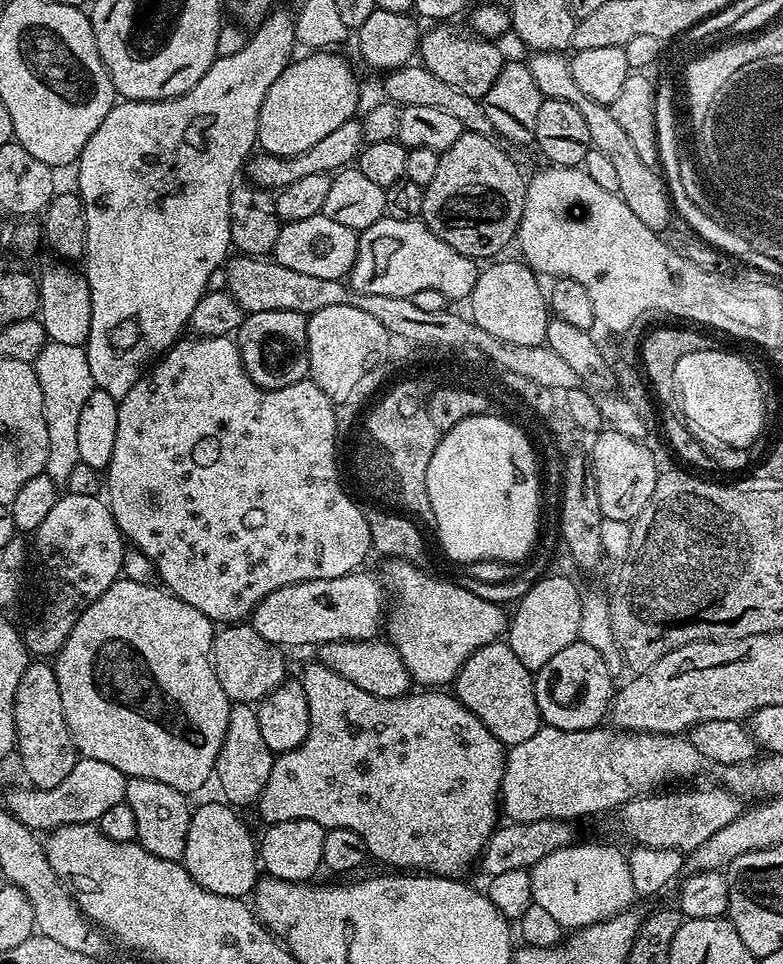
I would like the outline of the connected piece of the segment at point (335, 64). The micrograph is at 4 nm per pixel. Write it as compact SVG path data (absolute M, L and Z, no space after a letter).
M312 50L301 58L293 59L291 64L278 74L278 82L266 90L266 98L262 102L260 111L260 129L256 135L259 147L264 152L269 152L275 156L297 156L314 142L322 142L326 134L331 134L333 130L338 130L342 122L353 119L357 115L356 107L360 104L360 84L356 81L356 76L352 73L352 68L340 56L335 56L332 50Z

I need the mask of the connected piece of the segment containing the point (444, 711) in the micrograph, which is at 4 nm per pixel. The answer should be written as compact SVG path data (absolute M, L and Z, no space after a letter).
M313 662L302 675L302 683L306 690L306 702L310 706L310 730L306 738L289 752L281 752L272 761L270 778L266 778L266 786L258 801L260 816L268 824L290 822L291 820L309 820L318 822L324 829L345 828L354 830L354 834L362 834L362 842L366 842L368 855L374 861L381 860L389 864L392 870L423 870L428 874L459 877L460 872L468 868L468 863L474 861L484 851L491 834L498 827L496 815L501 815L500 783L504 777L504 761L506 759L505 745L501 744L486 726L482 726L479 718L470 711L455 695L444 690L416 690L398 698L378 698L374 694L366 694L366 690L358 690L354 682L346 682L342 674L334 674L326 665Z

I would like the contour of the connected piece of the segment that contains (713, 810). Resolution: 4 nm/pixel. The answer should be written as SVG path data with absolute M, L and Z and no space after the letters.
M715 786L716 788L688 788L685 792L672 792L676 790L660 790L650 796L639 796L619 809L621 816L620 824L630 839L636 840L637 845L652 848L674 848L681 854L687 854L692 849L702 846L710 834L714 834L722 826L734 822L734 818L740 815L742 804L737 797L733 796L727 788Z

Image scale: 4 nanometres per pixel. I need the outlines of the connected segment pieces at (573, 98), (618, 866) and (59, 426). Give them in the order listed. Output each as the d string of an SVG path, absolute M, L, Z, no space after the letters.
M532 52L527 57L526 63L530 70L530 75L538 85L540 95L545 100L561 100L570 102L570 106L578 106L589 127L592 147L601 150L606 154L613 169L617 171L619 186L619 196L634 211L638 220L655 232L663 233L669 227L668 212L670 213L670 197L668 186L664 183L663 175L655 169L646 166L642 158L635 153L634 146L631 145L630 138L624 133L622 126L615 121L611 109L605 104L594 102L594 98L586 98L582 90L574 83L574 78L570 74L568 65L569 57L558 52Z
M573 842L546 854L541 861L531 867L530 886L532 887L532 903L548 911L554 918L554 922L558 922L564 930L577 930L612 919L620 912L629 911L633 907L632 899L636 900L638 896L633 879L630 878L628 857L624 852L620 853L612 844Z
M45 343L44 349L34 361L38 386L42 386L42 410L46 418L46 438L48 453L44 472L58 486L72 476L75 468L81 467L78 454L78 417L82 415L82 406L86 398L97 391L94 374L90 374L90 362L87 351L78 345L58 345Z

